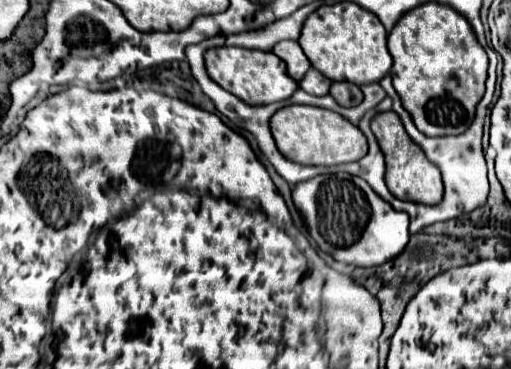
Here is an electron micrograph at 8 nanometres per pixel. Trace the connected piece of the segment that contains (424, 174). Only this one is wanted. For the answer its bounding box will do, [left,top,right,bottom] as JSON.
[372,111,442,205]

